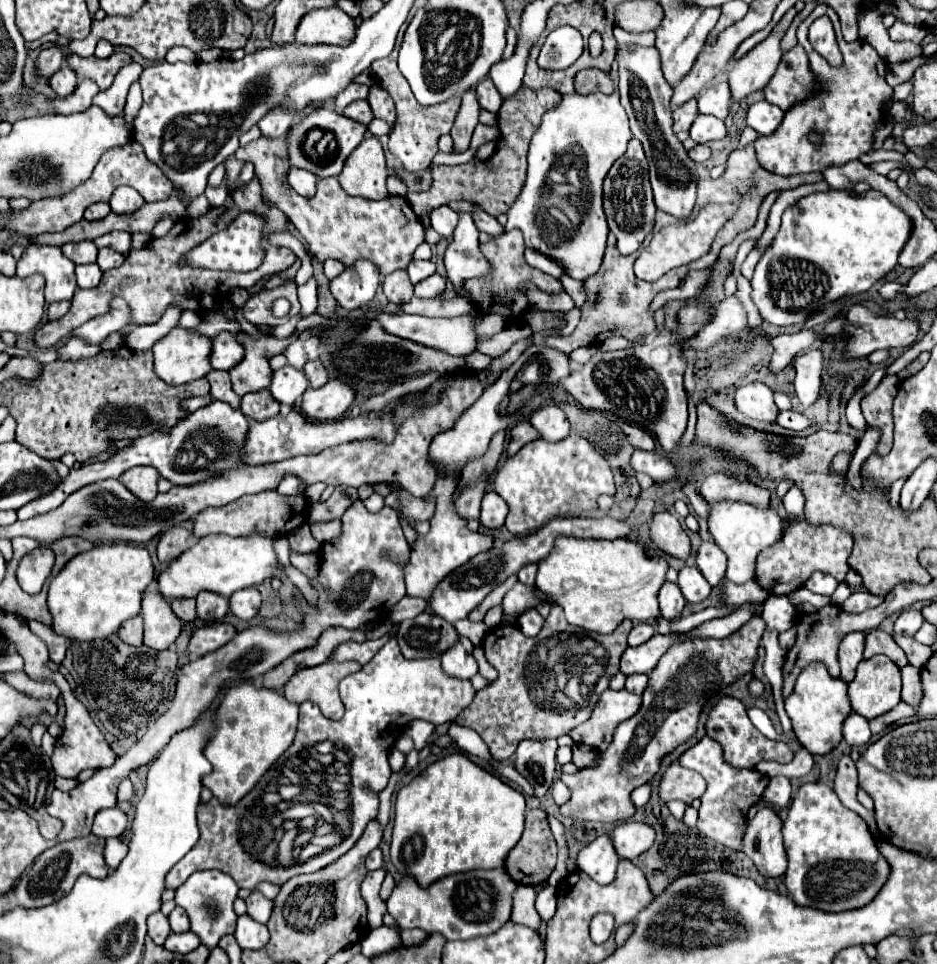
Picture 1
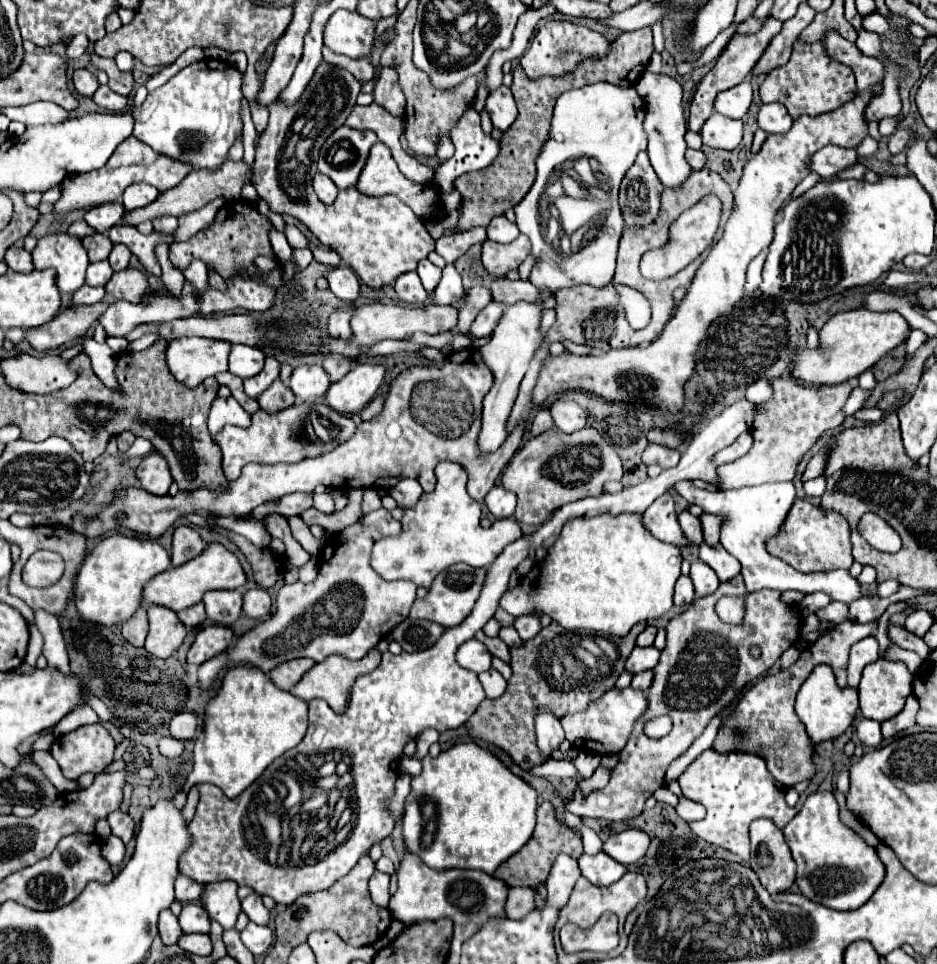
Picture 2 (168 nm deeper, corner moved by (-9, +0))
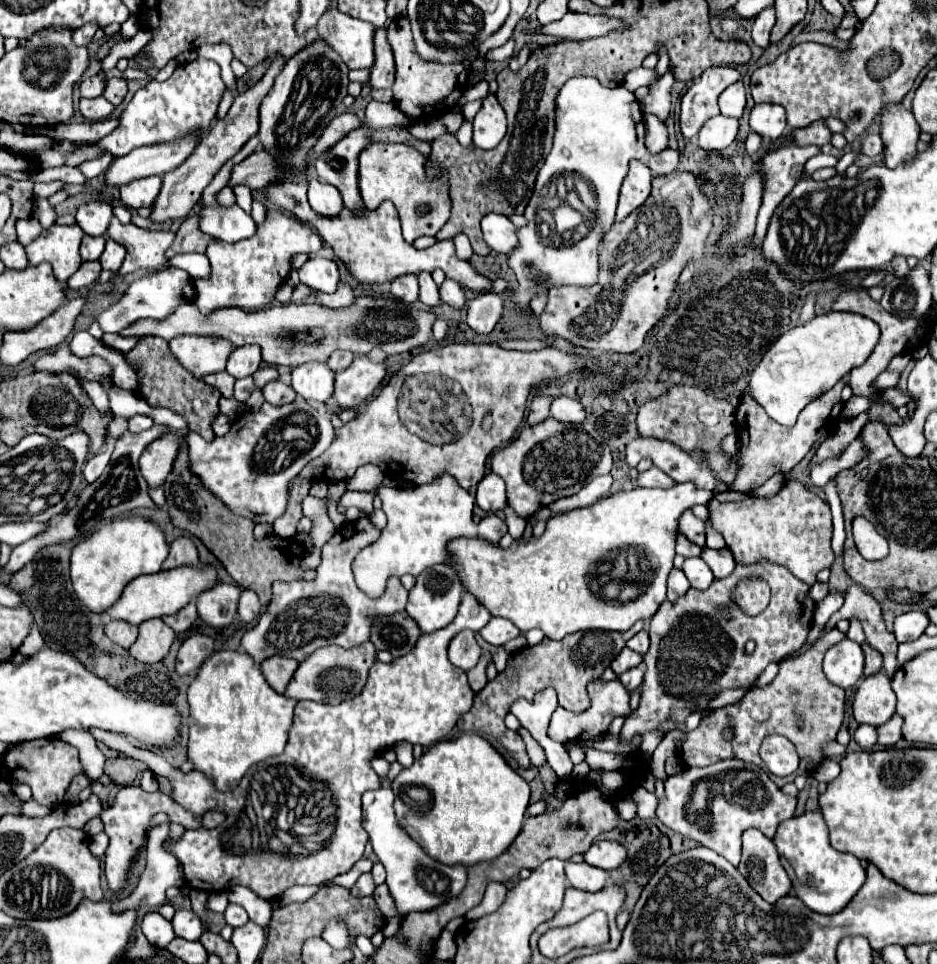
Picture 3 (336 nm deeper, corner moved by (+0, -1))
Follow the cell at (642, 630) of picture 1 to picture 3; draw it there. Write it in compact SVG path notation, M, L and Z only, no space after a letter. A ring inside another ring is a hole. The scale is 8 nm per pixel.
M645 630L637 632L631 640L627 640L627 648L635 650L637 654L641 654L641 656L643 656L643 654L649 650L649 634L647 634Z

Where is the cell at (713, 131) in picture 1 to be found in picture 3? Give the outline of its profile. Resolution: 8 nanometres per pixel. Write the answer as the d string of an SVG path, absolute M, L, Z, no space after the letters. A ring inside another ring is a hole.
M715 116L707 120L697 134L697 144L703 150L723 150L727 148L739 132L739 120L727 116Z

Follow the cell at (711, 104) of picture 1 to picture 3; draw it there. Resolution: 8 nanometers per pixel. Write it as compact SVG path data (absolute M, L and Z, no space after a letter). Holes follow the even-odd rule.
M741 80L731 84L719 96L719 108L721 108L723 116L731 116L731 118L741 118L743 116L743 110L745 110L745 88L743 88Z

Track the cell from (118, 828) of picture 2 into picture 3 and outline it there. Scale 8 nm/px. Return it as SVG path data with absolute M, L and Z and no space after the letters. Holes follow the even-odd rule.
M135 784L123 786L117 792L113 804L101 812L101 820L105 824L105 834L109 836L109 846L107 846L107 852L105 852L105 876L107 876L107 882L109 882L109 888L111 888L113 894L119 894L119 892L123 892L127 888L127 876L129 876L131 864L145 850L149 820L157 812L169 814L171 822L181 824L185 830L197 830L199 824L201 824L199 816L183 810L183 806L173 802L167 794L163 794L159 790L149 794L149 792L145 792L143 788L139 788Z

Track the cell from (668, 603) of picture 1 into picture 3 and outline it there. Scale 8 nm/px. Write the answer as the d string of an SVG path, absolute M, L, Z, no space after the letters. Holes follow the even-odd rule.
M673 568L669 574L669 584L667 584L667 600L675 602L677 598L681 598L685 592L689 590L689 580L683 574L683 570Z

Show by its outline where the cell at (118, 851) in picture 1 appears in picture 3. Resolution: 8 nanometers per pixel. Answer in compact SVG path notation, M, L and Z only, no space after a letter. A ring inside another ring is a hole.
M101 832L101 834L97 834L97 836L91 836L89 848L91 848L91 852L93 852L95 856L103 856L107 844L109 844L109 838L107 838L105 832Z

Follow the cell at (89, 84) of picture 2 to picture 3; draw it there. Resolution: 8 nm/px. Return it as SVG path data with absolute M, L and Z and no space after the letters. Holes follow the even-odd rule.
M91 76L91 78L87 78L87 80L83 80L81 82L81 86L79 86L79 90L81 90L81 96L83 98L95 98L95 96L101 96L103 94L103 90L105 90L105 78L103 76Z

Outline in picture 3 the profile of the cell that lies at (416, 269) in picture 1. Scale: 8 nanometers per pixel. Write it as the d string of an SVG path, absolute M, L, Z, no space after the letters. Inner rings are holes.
M427 272L419 274L419 286L421 286L419 300L421 300L423 304L427 304L427 306L431 306L431 308L441 304L441 298L439 298L439 288L437 288L437 284L433 282L431 274L427 274Z

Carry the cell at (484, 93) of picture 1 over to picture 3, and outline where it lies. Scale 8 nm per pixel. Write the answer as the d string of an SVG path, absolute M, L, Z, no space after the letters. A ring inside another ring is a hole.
M485 96L481 110L473 120L473 142L483 150L495 148L507 130L507 118L495 96Z

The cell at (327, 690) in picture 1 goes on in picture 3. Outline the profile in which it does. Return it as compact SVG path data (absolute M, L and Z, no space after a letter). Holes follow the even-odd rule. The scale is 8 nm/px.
M363 642L351 650L343 650L341 646L319 648L303 664L299 664L285 690L285 696L293 700L313 700L323 704L339 704L347 698L355 698L363 692L369 668L375 662L375 654L377 652L371 642Z

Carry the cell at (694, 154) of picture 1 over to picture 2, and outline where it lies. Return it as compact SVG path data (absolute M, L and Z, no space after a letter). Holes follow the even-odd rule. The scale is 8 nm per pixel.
M688 149L688 151L686 151L686 159L688 159L688 163L692 165L694 171L702 169L704 163L706 163L706 155L704 155L704 151L696 151L696 149Z

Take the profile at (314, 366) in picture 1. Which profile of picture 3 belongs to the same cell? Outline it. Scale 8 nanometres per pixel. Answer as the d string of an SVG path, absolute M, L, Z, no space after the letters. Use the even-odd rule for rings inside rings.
M335 350L335 352L331 354L331 358L327 360L327 364L329 364L329 368L331 368L333 372L339 372L339 370L343 370L343 368L351 366L353 358L355 358L355 354L351 354L351 352L343 352L343 350Z

